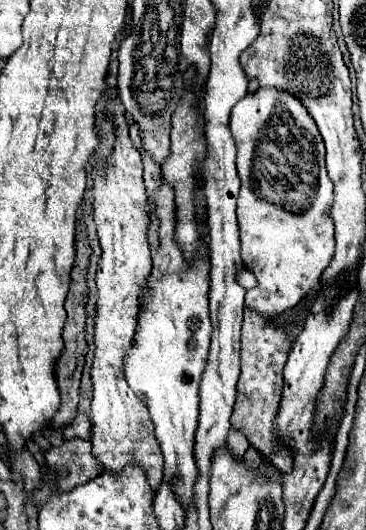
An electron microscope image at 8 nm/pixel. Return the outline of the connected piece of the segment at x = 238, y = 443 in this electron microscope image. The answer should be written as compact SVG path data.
M231 428L229 436L227 436L227 446L233 452L233 456L243 456L247 452L247 448L249 448L249 442L247 442L247 438L241 432L235 432Z

